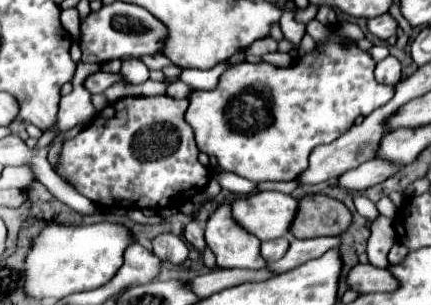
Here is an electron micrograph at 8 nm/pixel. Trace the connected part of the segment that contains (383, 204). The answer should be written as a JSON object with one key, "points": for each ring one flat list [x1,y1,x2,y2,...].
{"points":[[388,196,382,197,376,204,378,211,380,214,391,218,394,220,396,214,397,214,397,208,392,203,392,201,389,199]]}

